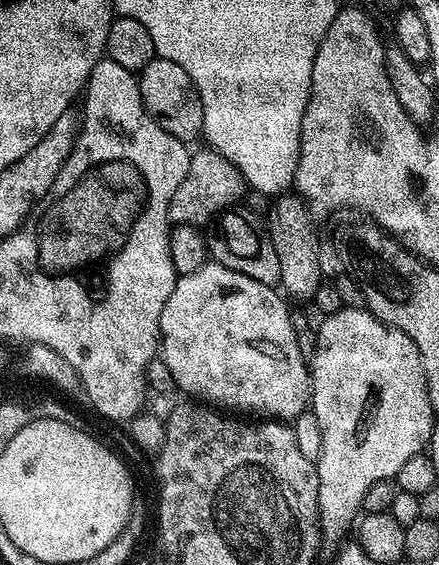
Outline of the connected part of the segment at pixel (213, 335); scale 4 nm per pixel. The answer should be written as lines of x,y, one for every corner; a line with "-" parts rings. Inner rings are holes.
208,261
203,267
196,269
196,273
177,276
172,289
172,297
168,297
168,301
164,301
164,313
160,313
160,325
158,326
160,357
166,362
168,370
172,373
175,388
179,392
181,390
187,391
190,394
187,396
193,397
203,404
213,405
215,408
225,409
230,413
247,411
250,414
247,416
261,417
266,421
293,421
297,419
303,411
307,410
312,399
310,369
307,356
302,353
300,346
296,343
296,332
292,329
292,320
289,316
291,308
288,304
286,305
285,301
287,302
275,288
264,285
260,281
252,281
252,277
244,277
244,273
236,273
236,269
228,269
213,261

